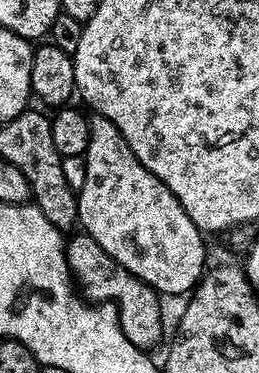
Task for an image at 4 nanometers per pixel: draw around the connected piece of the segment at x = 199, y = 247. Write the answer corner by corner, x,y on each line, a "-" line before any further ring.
96,115
89,117
89,142
83,160
85,178
83,187
77,193
77,219
80,228
91,239
95,239
95,243
99,243
99,247
107,251
111,259
115,259
115,263
119,263
128,273
157,290
158,294
188,294
207,269
206,238
195,227
195,223
191,223
191,215
183,211
179,199
175,199
173,192
155,175
151,175
151,171
147,171
143,163
139,163
127,139
123,139
119,127
115,127
111,119

